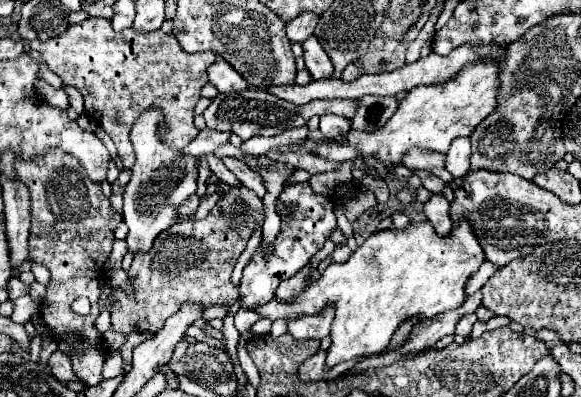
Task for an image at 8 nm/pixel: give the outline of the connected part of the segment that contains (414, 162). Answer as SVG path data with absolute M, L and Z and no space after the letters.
M414 148L412 152L408 152L408 156L404 156L404 166L412 170L428 170L438 178L442 178L444 182L454 180L454 176L446 170L444 158L440 152L424 152L420 148Z

